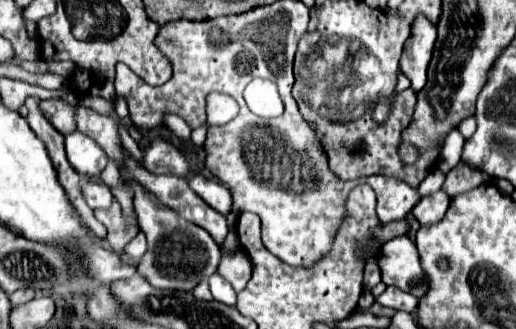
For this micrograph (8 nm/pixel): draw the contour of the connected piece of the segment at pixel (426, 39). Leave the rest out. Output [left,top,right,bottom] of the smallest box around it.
[400,16,436,90]

